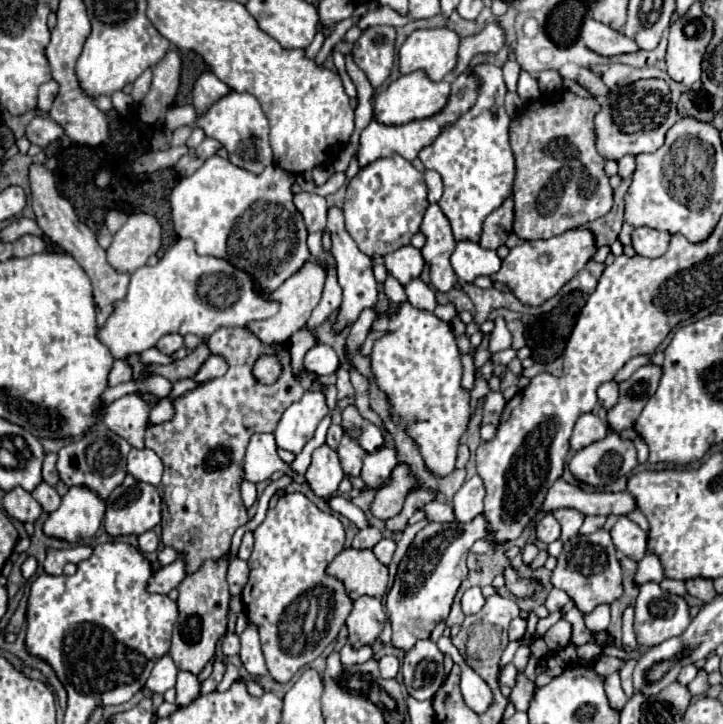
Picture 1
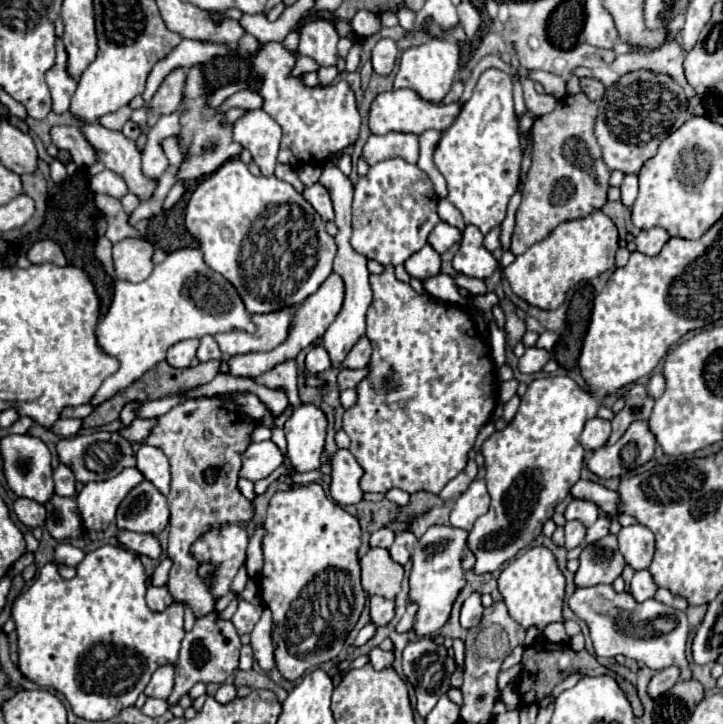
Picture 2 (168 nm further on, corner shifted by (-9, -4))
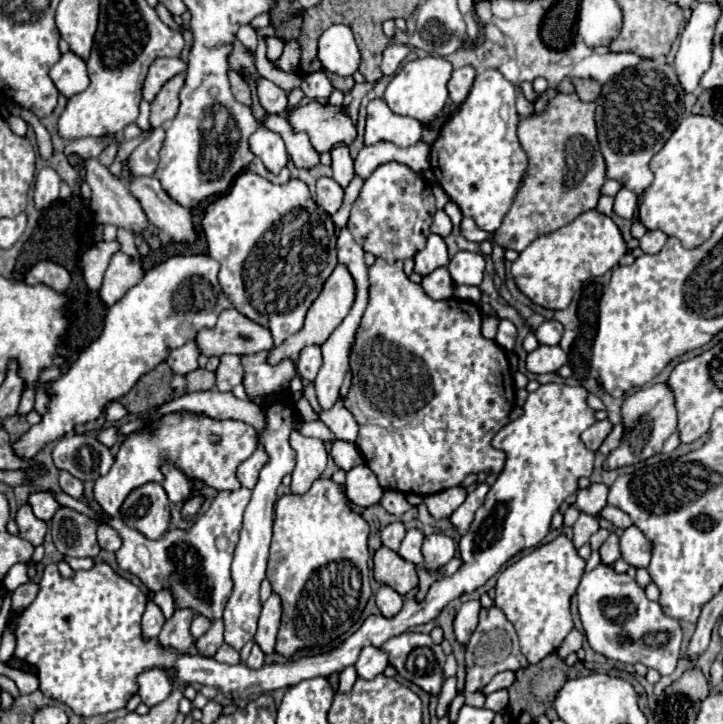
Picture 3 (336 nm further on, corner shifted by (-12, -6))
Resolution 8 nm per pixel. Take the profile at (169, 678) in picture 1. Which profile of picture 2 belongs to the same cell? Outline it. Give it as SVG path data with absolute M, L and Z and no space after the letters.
M161 666L155 670L155 674L151 676L151 682L147 684L145 688L145 696L151 696L151 698L167 698L173 690L173 676L175 676L175 670L173 666Z

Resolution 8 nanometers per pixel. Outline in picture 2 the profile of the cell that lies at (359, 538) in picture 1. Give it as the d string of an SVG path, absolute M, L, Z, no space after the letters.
M381 528L371 534L371 546L389 548L393 544L393 540L395 540L395 532L391 528Z

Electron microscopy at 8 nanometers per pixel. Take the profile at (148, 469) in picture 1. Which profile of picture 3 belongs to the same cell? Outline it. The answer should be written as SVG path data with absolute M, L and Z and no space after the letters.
M162 464L160 466L162 474L164 474L164 482L162 488L166 490L168 498L174 504L180 504L184 498L190 496L190 480L188 476L184 476L184 472L180 472L176 466L172 464Z

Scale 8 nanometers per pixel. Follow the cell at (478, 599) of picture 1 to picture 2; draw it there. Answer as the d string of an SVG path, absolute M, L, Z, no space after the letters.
M473 592L473 594L463 602L463 608L461 608L461 626L463 626L463 628L477 626L477 622L481 620L481 614L483 614L481 594Z

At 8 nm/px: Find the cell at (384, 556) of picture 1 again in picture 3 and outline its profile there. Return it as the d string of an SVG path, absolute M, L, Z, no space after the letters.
M414 528L414 530L408 530L408 532L406 532L406 538L404 538L402 544L400 544L398 554L400 554L404 560L408 560L408 562L420 566L420 564L422 564L422 556L420 556L422 540L424 540L424 534L422 534L420 530L416 530L416 528Z

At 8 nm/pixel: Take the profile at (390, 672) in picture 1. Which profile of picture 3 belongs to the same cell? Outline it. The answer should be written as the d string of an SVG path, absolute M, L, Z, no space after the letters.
M368 646L360 652L358 662L354 664L358 670L358 676L364 680L374 680L378 674L384 672L384 668L388 666L388 654L382 648L376 646Z

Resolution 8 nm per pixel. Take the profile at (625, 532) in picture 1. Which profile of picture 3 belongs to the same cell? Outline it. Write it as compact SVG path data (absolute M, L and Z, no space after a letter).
M636 526L624 530L624 534L620 536L620 548L622 548L622 558L630 566L648 568L652 556L652 542Z

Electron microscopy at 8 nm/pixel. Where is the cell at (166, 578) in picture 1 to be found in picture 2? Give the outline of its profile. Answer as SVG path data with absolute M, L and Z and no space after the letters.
M149 586L147 588L147 606L153 612L161 612L171 604L171 594L167 586Z

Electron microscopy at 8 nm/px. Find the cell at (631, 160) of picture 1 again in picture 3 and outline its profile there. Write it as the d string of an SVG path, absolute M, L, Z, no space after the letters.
M622 188L618 194L616 194L616 200L614 200L614 212L622 218L632 218L632 214L636 212L636 206L638 206L638 196L634 190L628 190L628 188Z

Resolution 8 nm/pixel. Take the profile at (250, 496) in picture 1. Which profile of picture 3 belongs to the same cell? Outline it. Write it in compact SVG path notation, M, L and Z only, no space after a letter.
M190 412L168 414L156 422L148 422L142 432L130 434L116 454L114 466L110 472L96 480L94 484L94 500L100 504L102 512L116 518L126 496L146 484L146 482L162 482L164 476L160 472L162 462L176 464L190 478L198 478L214 490L240 490L242 484L236 478L236 468L242 460L250 458L258 446L258 432L244 422L236 420L214 420L208 416L194 416Z

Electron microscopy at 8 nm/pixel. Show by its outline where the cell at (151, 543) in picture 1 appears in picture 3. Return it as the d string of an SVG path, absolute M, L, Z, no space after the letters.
M106 524L98 526L98 542L104 550L110 550L110 552L116 552L122 546L120 534L112 526L106 526Z

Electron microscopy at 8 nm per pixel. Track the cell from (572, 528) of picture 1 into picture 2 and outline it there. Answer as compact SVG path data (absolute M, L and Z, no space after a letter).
M573 498L565 510L567 520L581 520L587 528L597 520L597 516L599 516L599 506L583 498Z

